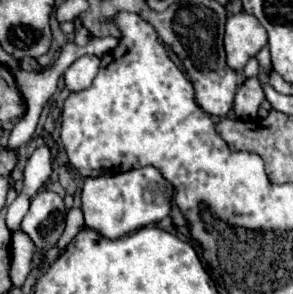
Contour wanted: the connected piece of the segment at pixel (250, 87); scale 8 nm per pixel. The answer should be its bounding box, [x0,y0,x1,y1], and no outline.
[234,76,264,120]

